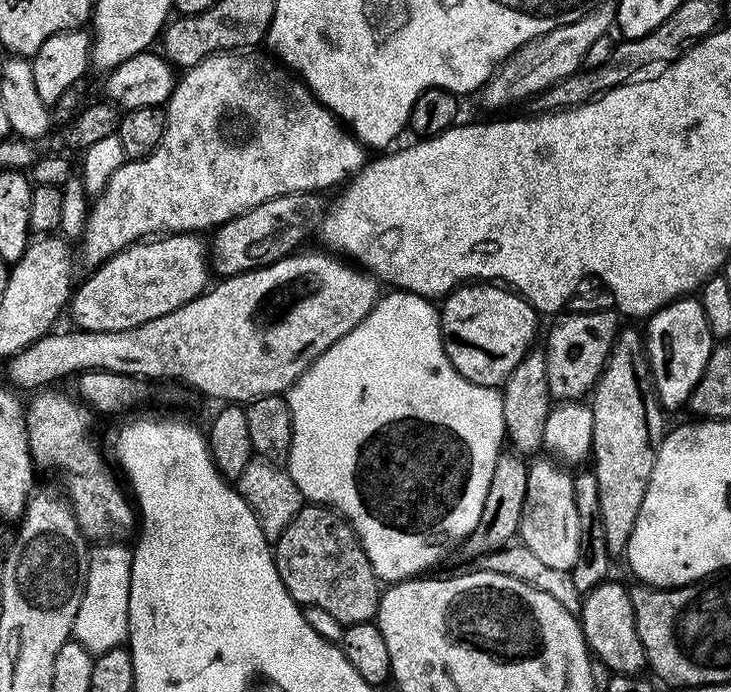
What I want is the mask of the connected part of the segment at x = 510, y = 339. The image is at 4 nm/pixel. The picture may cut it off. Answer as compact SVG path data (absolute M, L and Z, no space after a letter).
M469 282L462 284L459 288L455 288L453 292L449 292L447 296L443 297L438 311L440 314L440 333L444 339L444 349L450 358L450 362L454 366L454 370L458 370L458 374L462 374L462 378L466 378L478 386L499 389L501 385L503 385L504 379L510 374L510 370L514 370L514 366L518 366L518 362L522 362L522 358L533 347L532 339L536 336L536 319L538 319L536 309L533 308L523 296L517 294L515 291L509 290L507 287L501 286L499 283Z

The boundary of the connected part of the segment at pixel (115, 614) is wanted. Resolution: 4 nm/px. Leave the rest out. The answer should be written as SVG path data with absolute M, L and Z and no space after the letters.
M100 542L88 553L88 577L82 606L78 606L78 614L74 618L72 636L93 654L121 647L128 638L132 548L126 545L124 542Z

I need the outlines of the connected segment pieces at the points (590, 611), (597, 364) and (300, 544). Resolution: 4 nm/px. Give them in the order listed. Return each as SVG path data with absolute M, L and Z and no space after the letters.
M615 578L594 586L594 590L583 593L578 608L580 629L584 631L584 640L588 643L589 653L609 668L609 673L621 676L635 676L645 671L648 659L642 650L638 630L634 622L634 608L629 589L623 588Z
M567 312L553 319L557 320L548 332L548 345L543 345L542 348L546 358L546 378L550 382L550 394L557 401L583 401L604 373L604 364L608 361L608 355L616 341L617 313Z
M305 503L290 526L286 526L286 530L282 530L282 534L274 541L274 555L278 574L297 604L326 610L343 626L375 621L382 584L377 580L370 558L366 558L366 550L361 546L352 525L339 512L323 504Z

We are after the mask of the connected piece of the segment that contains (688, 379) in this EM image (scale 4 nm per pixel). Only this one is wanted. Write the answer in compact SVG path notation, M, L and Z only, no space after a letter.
M699 299L675 300L673 304L653 312L647 317L646 324L648 329L643 329L642 332L644 349L648 355L648 368L652 371L652 385L656 387L660 406L665 410L680 408L683 404L685 407L692 399L694 386L698 386L706 370L706 362L710 362L714 347L714 337Z

